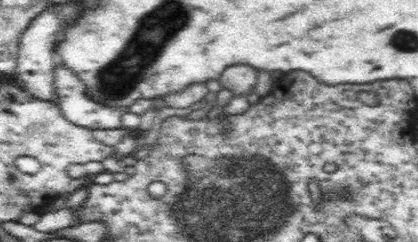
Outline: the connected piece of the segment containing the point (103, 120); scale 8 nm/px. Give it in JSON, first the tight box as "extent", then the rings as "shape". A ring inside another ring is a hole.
{"extent":[52,64,130,130],"shape":[[[59,64],[53,68],[52,88],[55,93],[55,103],[59,107],[60,113],[65,120],[71,122],[75,126],[82,126],[89,130],[113,130],[113,128],[123,127],[123,114],[129,112],[130,106],[107,106],[97,102],[96,98],[92,98],[87,94],[87,84],[77,76],[78,72],[68,68],[66,64]]]}

